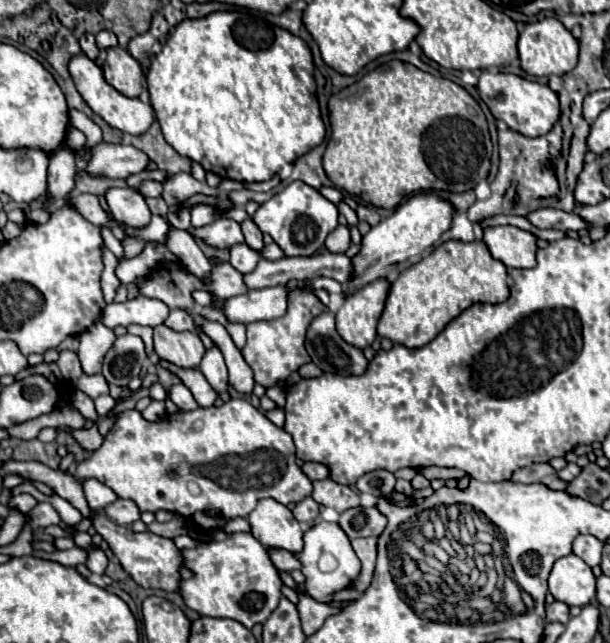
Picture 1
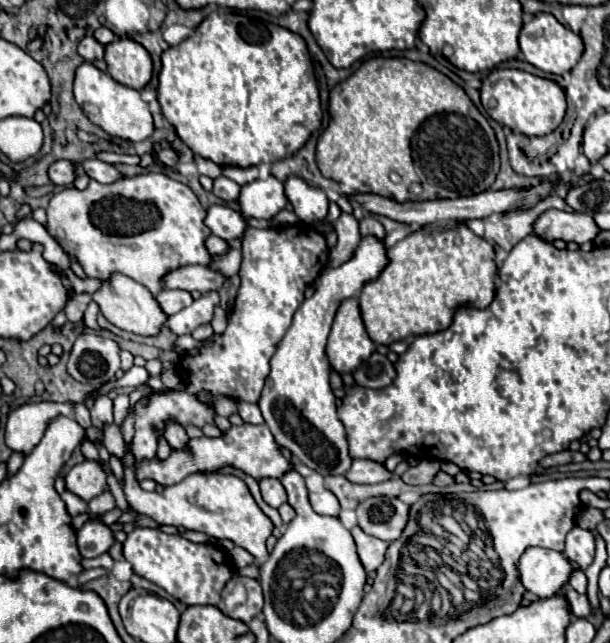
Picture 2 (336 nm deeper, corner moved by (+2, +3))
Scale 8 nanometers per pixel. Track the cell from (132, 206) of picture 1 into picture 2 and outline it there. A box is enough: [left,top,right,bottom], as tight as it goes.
[48,160,76,186]

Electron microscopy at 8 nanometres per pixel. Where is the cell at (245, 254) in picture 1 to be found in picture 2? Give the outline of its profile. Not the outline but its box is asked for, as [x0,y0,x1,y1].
[206,206,246,242]

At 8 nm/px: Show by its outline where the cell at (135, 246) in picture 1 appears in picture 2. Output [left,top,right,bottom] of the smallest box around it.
[48,174,212,294]

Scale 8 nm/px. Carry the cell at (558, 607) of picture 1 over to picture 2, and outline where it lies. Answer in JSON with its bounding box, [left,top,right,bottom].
[564,588,590,618]

